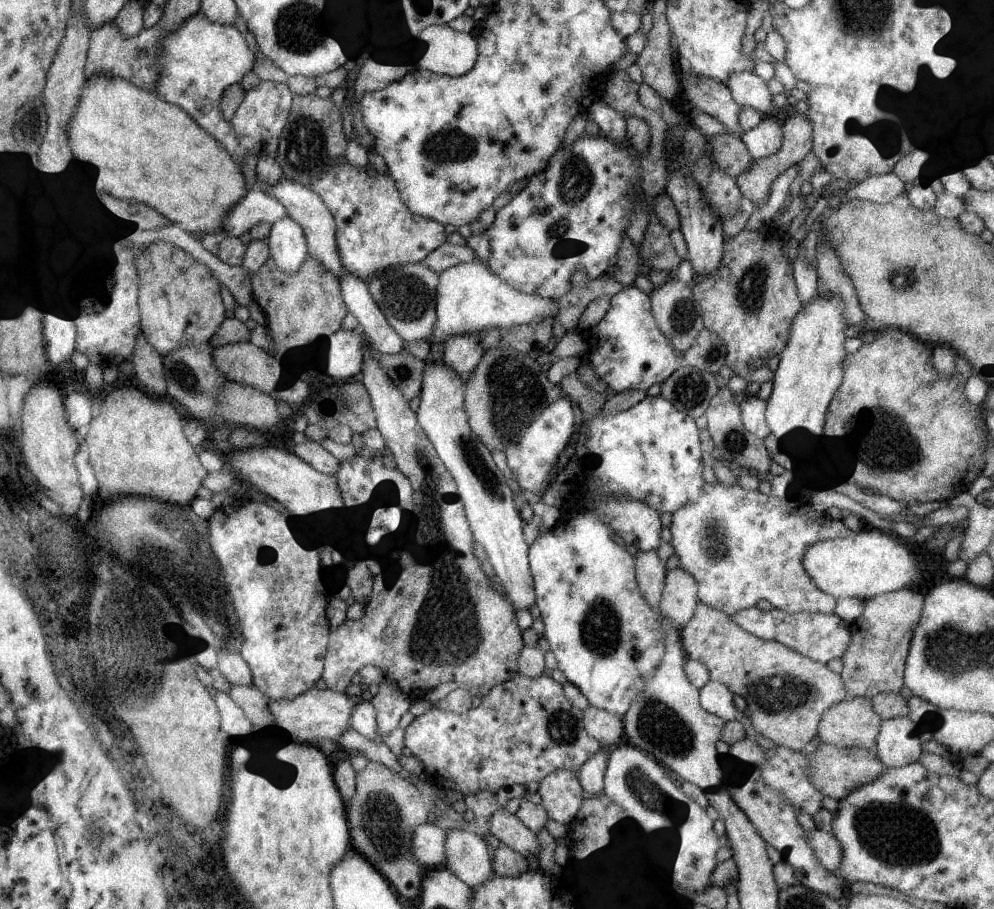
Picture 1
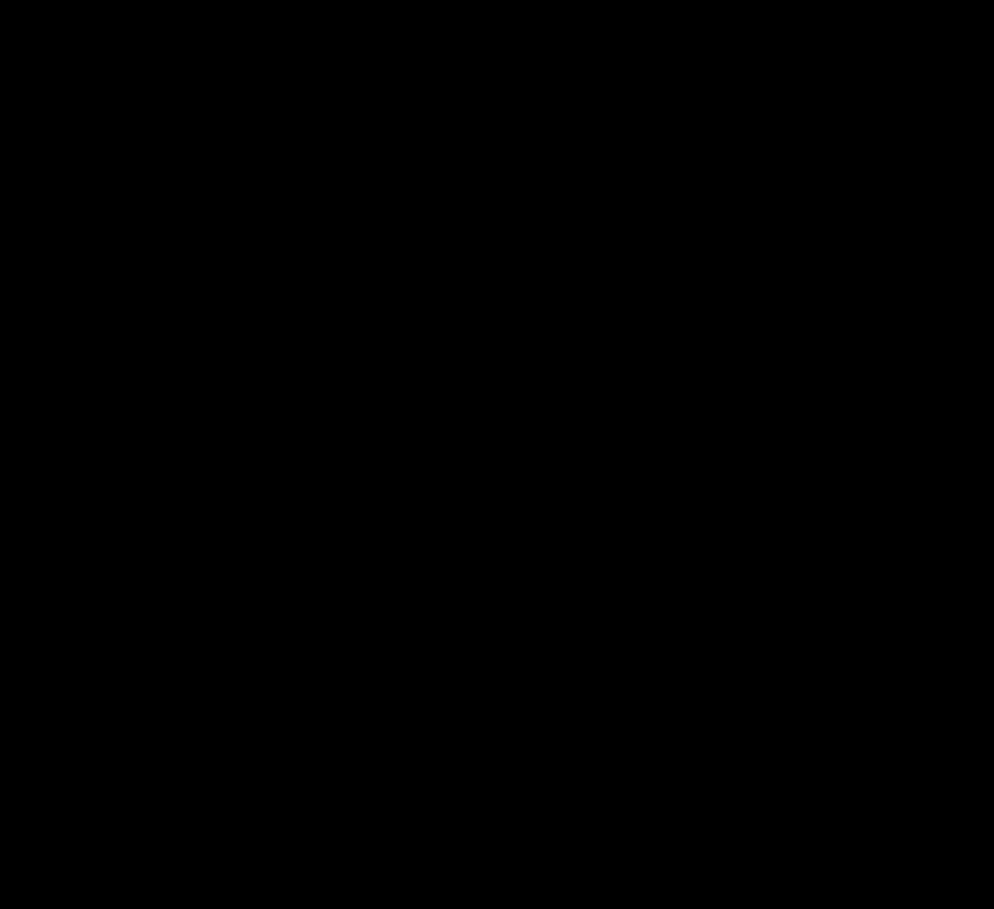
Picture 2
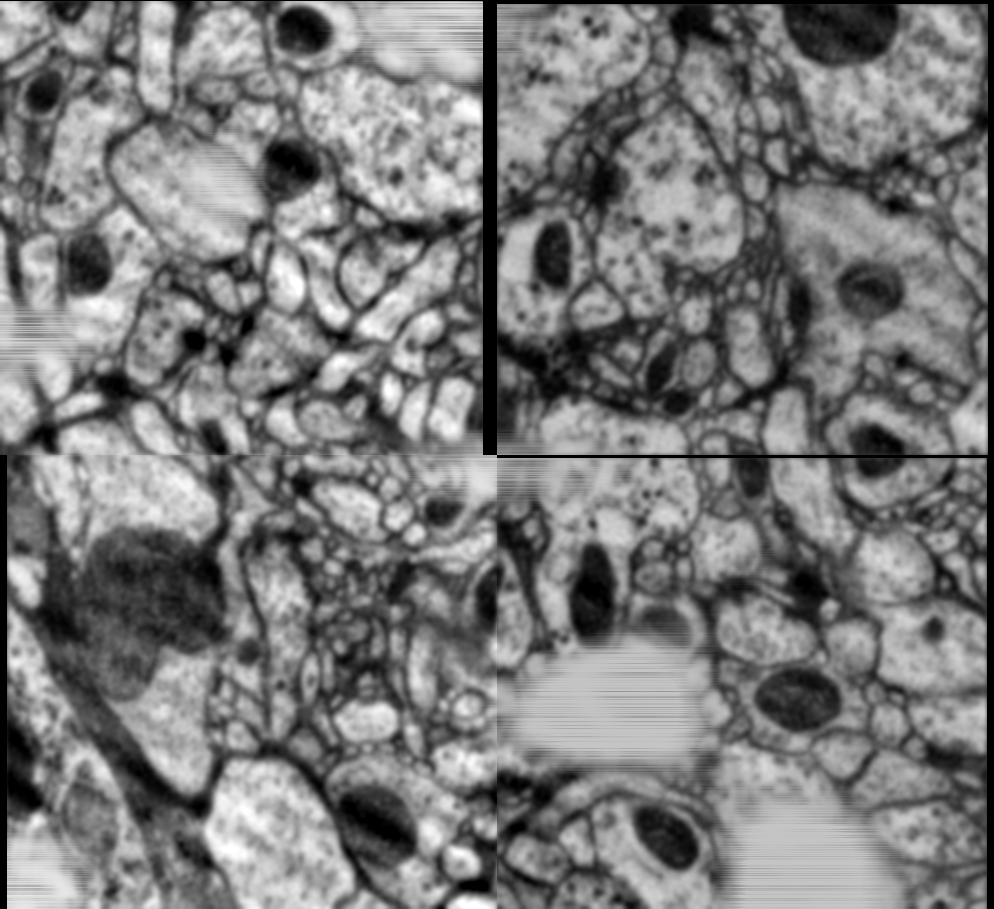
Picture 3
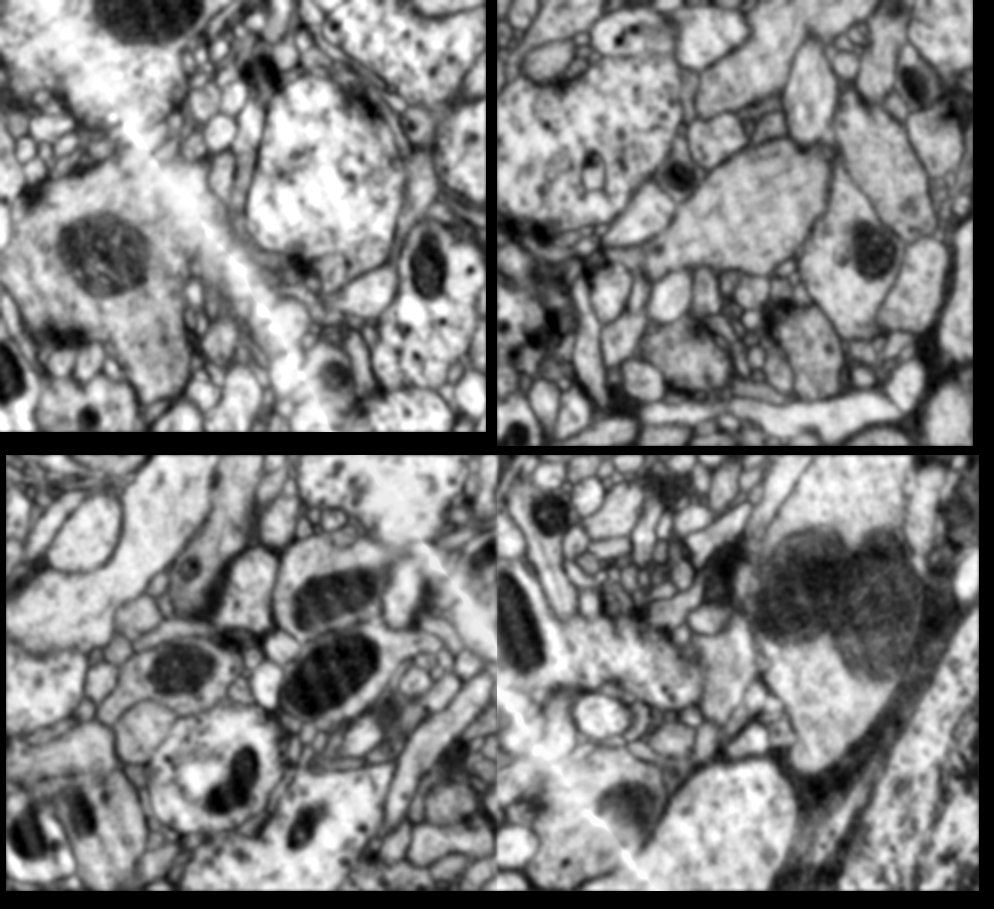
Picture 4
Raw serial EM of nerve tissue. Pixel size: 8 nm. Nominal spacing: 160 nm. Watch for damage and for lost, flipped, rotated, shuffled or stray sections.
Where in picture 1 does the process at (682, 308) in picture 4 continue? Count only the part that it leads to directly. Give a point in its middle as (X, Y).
(287, 244)

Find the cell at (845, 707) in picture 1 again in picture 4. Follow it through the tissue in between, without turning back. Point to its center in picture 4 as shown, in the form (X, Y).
(139, 730)

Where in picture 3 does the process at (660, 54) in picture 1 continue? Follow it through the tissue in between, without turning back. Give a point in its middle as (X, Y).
(655, 77)

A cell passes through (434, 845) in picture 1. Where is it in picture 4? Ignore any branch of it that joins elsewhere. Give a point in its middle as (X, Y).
(512, 845)

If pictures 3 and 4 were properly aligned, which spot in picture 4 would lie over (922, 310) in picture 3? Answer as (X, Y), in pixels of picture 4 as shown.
(46, 274)

